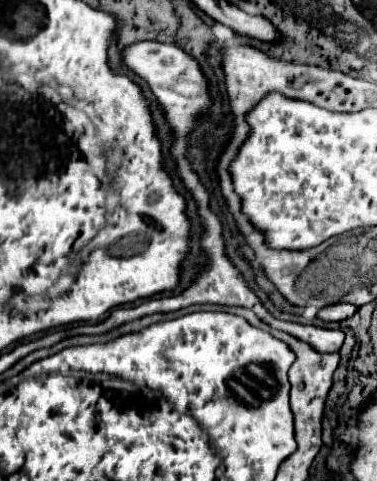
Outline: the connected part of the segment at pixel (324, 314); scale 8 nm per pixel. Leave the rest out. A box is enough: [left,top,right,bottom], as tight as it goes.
[317,304,357,322]

